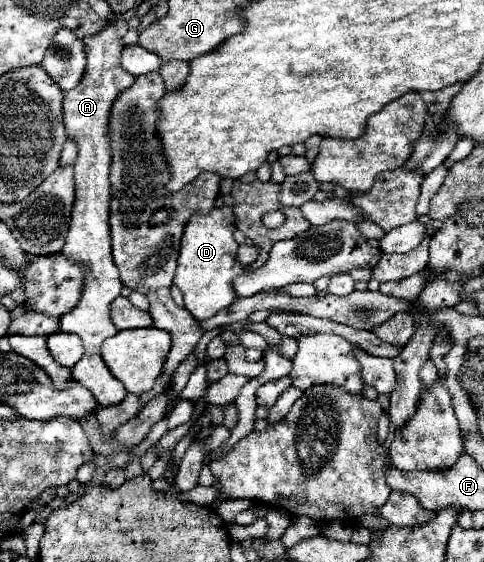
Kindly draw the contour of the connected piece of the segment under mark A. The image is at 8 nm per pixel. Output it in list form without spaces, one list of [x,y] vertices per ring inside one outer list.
[[[109,25],[109,29],[103,29],[101,33],[87,37],[85,43],[87,43],[85,45],[85,53],[87,53],[85,75],[73,91],[65,93],[65,99],[63,99],[63,123],[67,127],[67,133],[75,139],[79,147],[79,155],[75,161],[75,205],[73,205],[73,215],[71,215],[71,227],[69,227],[67,241],[61,253],[65,253],[73,261],[89,263],[89,277],[85,283],[81,301],[77,303],[77,307],[65,313],[59,323],[61,323],[61,331],[79,335],[85,347],[83,357],[73,367],[73,379],[79,381],[83,387],[87,387],[101,407],[109,407],[109,405],[121,403],[127,393],[125,393],[125,387],[109,373],[99,353],[101,343],[107,337],[113,337],[119,333],[109,317],[109,307],[121,295],[121,289],[123,289],[123,285],[119,285],[119,271],[111,255],[111,231],[109,231],[111,149],[109,149],[107,123],[109,123],[109,109],[117,93],[133,85],[135,77],[131,73],[125,73],[125,69],[121,69],[119,57],[123,51],[123,43],[117,37],[115,25]]]

